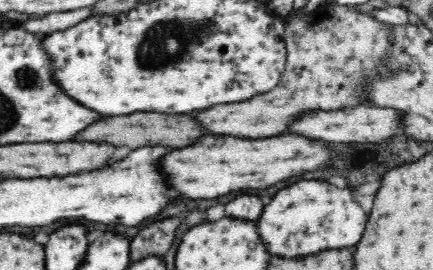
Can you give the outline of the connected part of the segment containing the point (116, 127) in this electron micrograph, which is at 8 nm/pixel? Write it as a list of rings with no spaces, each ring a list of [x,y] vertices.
[[[141,112],[141,114],[129,114],[129,116],[111,116],[111,118],[99,120],[93,126],[89,124],[89,128],[85,128],[85,132],[79,132],[73,140],[107,142],[113,146],[129,146],[129,148],[139,148],[139,146],[149,146],[149,144],[183,148],[183,146],[193,144],[199,136],[203,136],[203,130],[189,116],[165,116],[165,114]]]

